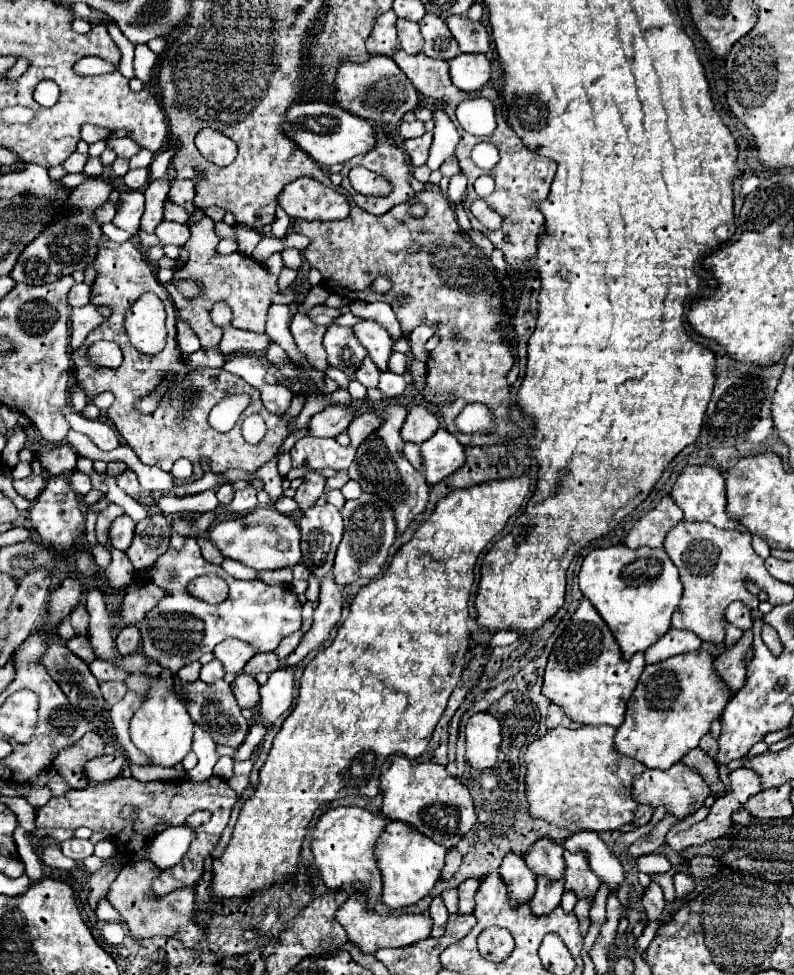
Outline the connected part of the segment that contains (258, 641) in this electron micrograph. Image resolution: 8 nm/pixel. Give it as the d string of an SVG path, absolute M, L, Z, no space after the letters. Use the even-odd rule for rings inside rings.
M196 539L184 543L182 551L168 549L152 571L148 571L148 581L166 589L168 597L164 597L140 623L142 631L142 651L148 659L168 667L174 675L180 667L198 661L200 655L210 653L224 639L240 639L256 651L274 651L278 643L300 629L302 625L302 605L290 587L272 587L260 579L254 581L238 581L230 577L222 567L210 565L202 553ZM174 573L174 575L172 575ZM216 573L222 577L228 587L228 599L210 605L198 597L186 593L186 585L200 575Z

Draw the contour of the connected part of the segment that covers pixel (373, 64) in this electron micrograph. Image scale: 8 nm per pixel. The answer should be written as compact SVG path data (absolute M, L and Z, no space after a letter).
M372 55L366 63L342 63L338 67L336 77L336 101L350 113L378 123L378 125L396 125L402 121L404 113L416 109L418 105L418 91L414 89L412 81L400 71L400 67L384 57Z

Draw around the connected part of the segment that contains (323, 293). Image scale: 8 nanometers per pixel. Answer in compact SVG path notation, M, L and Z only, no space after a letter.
M316 285L316 287L310 289L310 293L308 293L308 297L304 299L302 305L320 305L320 303L324 303L324 299L328 295L330 295L330 291L324 289L324 285Z

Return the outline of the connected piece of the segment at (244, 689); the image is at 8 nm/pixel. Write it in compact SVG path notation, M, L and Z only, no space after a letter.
M240 673L234 683L232 683L232 691L240 703L240 707L248 707L252 709L254 705L260 703L260 695L258 695L258 683L252 675Z

